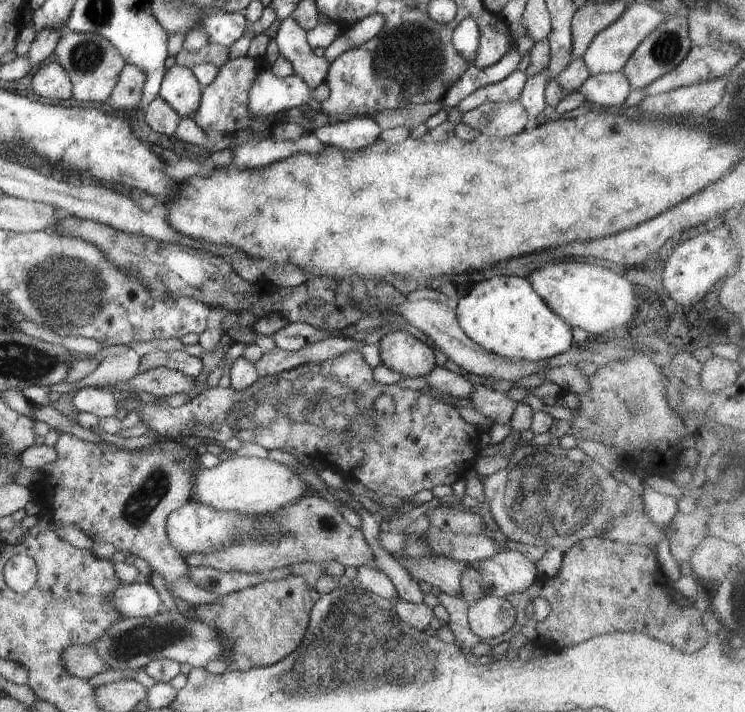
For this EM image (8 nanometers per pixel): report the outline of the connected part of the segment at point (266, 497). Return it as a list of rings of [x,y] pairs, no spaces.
[[[233,454],[216,466],[203,467],[195,474],[195,478],[190,480],[188,501],[220,511],[263,515],[294,502],[305,492],[307,484],[287,464],[258,457],[237,457]]]

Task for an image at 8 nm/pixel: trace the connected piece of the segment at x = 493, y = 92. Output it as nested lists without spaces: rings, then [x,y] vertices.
[[[515,69],[499,82],[477,88],[462,98],[455,106],[461,113],[467,112],[484,102],[511,102],[518,98],[523,90],[527,76]]]

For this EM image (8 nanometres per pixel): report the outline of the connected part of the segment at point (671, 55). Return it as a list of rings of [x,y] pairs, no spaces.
[[[671,16],[656,26],[633,50],[621,71],[627,78],[630,90],[643,89],[651,81],[667,74],[687,56],[691,50],[692,42],[689,40],[687,19],[682,16]]]

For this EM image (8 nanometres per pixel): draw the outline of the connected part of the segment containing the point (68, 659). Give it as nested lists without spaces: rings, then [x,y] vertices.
[[[91,645],[67,646],[61,650],[61,664],[67,674],[77,678],[88,679],[94,674],[107,670],[107,664],[99,660],[97,652],[93,652]]]

